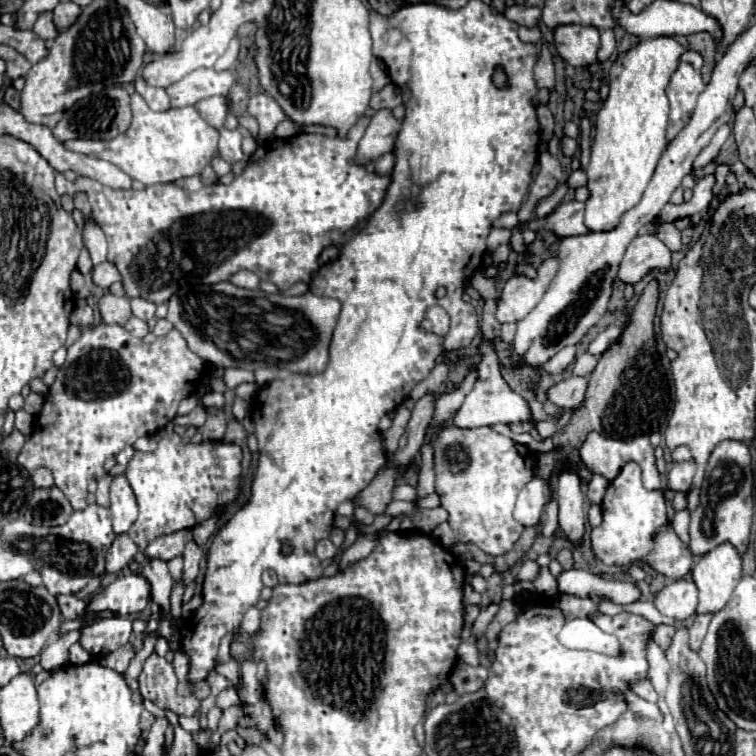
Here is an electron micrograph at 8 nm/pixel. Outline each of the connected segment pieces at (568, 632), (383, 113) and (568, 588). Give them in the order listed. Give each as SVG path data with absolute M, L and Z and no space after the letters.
M573 618L567 620L563 630L557 634L557 640L573 650L591 650L601 652L607 656L621 656L621 644L617 636L603 632L593 620L589 618Z
M379 110L365 132L365 136L359 142L357 150L357 162L367 164L371 160L377 160L379 156L393 150L397 134L401 130L401 120L393 116L393 110Z
M563 570L557 576L559 592L561 594L573 594L579 598L591 598L595 604L601 600L611 600L615 604L631 604L637 602L641 592L639 588L631 582L615 580L615 578L603 578L595 576L587 570Z

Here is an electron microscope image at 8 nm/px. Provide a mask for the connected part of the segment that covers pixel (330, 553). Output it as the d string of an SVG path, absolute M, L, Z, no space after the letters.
M325 538L325 540L319 540L319 542L317 542L317 546L315 546L315 556L317 556L319 560L333 558L335 554L337 554L337 546L335 546L329 538Z

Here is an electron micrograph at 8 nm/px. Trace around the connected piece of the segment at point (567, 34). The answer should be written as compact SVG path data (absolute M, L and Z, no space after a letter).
M575 24L555 28L555 48L559 56L575 68L597 62L599 46L601 42L597 28L575 26Z

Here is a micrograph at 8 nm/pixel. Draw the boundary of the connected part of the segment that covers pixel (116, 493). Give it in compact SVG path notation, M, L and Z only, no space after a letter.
M115 476L111 484L111 516L113 516L113 532L125 534L133 522L137 520L137 502L133 490L125 476Z

